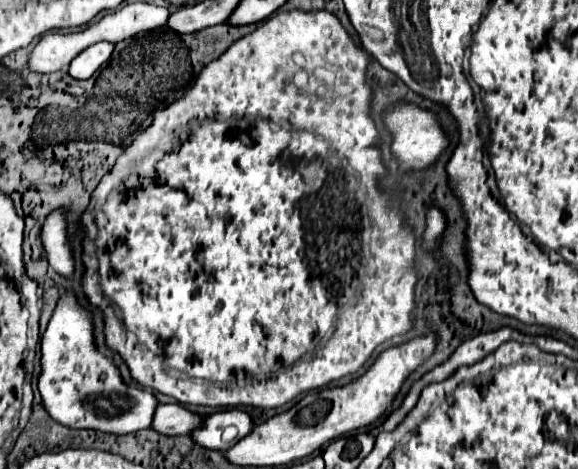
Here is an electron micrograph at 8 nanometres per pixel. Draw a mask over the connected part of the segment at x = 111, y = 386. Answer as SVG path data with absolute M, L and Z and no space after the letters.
M63 293L41 337L41 373L37 381L43 409L71 429L97 429L127 435L151 427L157 399L143 389L125 385L115 363L101 355L93 343L91 315L77 303L73 293Z

